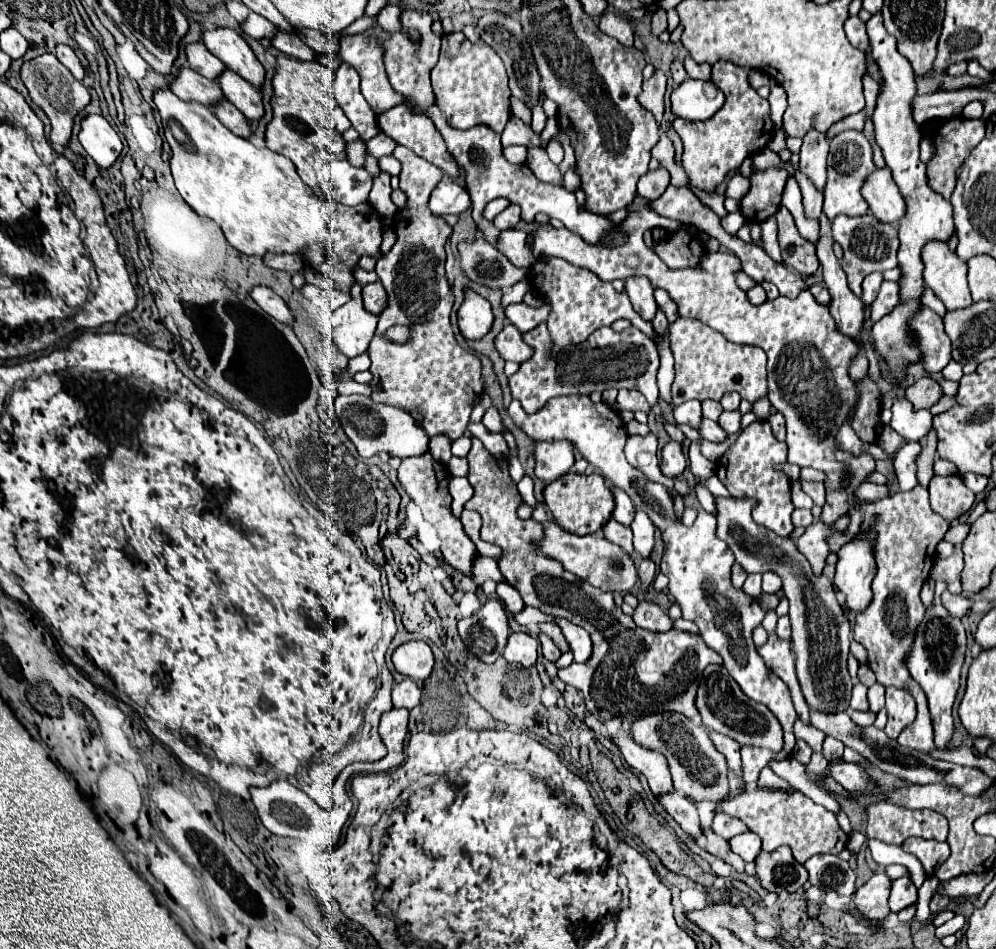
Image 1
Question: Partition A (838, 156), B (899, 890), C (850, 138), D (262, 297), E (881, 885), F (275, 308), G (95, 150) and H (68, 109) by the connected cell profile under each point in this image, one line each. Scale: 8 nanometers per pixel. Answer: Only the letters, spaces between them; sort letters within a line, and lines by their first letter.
A C
B
D F
E
G
H

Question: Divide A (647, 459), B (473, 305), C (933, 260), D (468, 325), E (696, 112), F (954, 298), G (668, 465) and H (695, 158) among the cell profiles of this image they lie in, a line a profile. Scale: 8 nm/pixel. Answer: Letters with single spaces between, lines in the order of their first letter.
A
B D
C F
E
G
H

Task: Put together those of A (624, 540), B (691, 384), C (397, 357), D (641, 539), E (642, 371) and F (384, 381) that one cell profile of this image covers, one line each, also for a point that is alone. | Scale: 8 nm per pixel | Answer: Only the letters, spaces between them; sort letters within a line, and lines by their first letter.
A
B
C F
D
E

